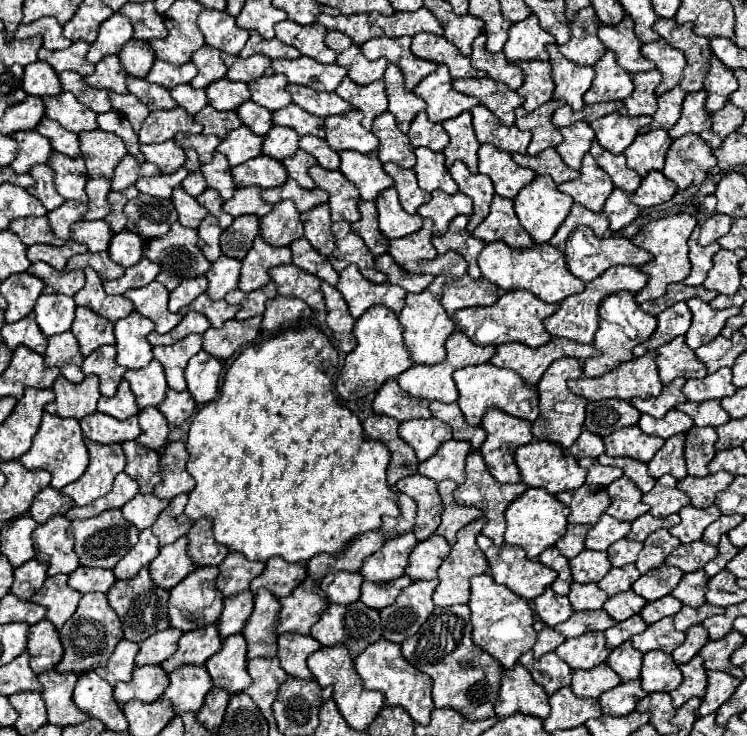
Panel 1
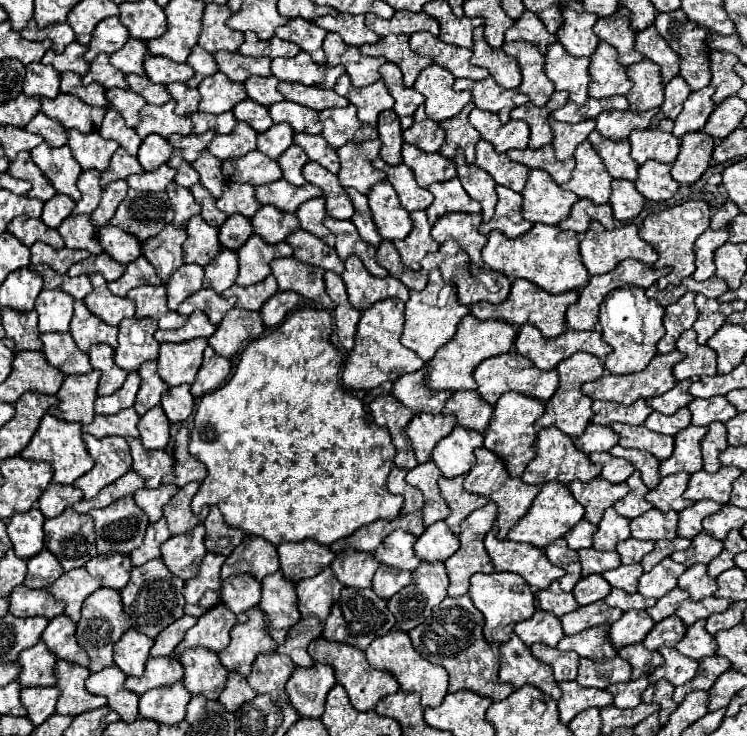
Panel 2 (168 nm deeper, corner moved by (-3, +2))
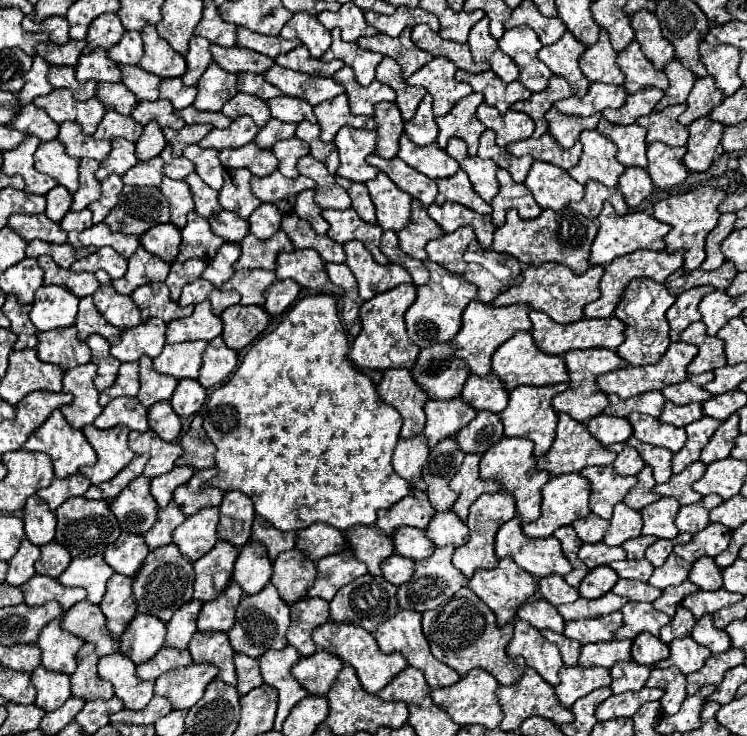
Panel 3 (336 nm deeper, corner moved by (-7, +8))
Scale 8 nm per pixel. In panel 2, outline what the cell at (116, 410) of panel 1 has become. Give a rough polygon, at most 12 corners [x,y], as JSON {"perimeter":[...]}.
{"perimeter":[[130,372],[120,390],[96,398],[96,414],[116,414],[134,404],[140,376]]}

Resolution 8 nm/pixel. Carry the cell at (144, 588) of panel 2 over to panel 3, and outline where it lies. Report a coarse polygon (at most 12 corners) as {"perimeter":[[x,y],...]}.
{"perimeter":[[178,546],[152,550],[132,580],[138,614],[168,622],[192,600]]}

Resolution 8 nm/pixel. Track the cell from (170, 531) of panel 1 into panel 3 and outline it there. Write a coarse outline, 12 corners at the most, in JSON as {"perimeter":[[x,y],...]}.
{"perimeter":[[216,468],[196,470],[174,490],[174,502],[192,516],[220,506],[224,492],[202,486]]}

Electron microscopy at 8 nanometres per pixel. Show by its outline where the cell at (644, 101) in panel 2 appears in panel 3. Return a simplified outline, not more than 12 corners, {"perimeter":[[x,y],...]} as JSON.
{"perimeter":[[638,42],[618,54],[624,88],[668,88],[666,74],[642,54]]}

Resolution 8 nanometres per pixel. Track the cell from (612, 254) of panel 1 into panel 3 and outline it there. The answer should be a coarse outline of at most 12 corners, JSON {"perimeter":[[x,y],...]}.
{"perimeter":[[644,212],[598,216],[590,264],[636,250],[664,250],[670,226]]}

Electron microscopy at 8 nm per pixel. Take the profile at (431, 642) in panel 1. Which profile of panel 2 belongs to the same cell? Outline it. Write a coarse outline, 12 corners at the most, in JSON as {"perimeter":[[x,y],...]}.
{"perimeter":[[464,594],[444,598],[408,634],[450,674],[450,692],[494,702],[516,688],[498,678],[498,644]]}

